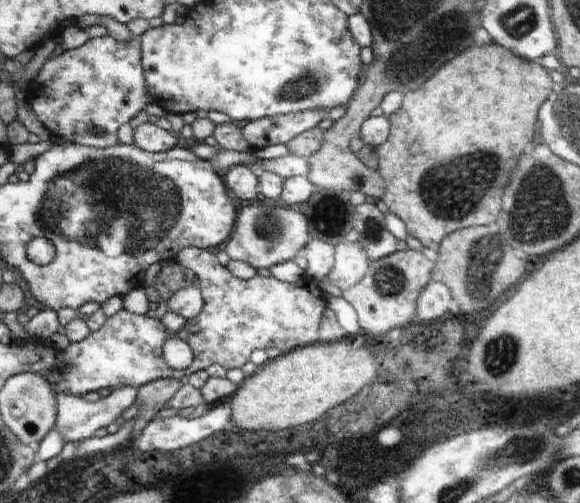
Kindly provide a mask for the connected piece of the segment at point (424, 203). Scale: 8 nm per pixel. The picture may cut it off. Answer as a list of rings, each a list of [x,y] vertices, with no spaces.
[[[495,44],[469,46],[465,52],[461,52],[453,60],[445,62],[445,66],[441,66],[441,70],[437,70],[437,74],[433,74],[433,78],[429,78],[429,82],[425,82],[421,88],[406,92],[402,105],[395,113],[387,116],[390,122],[389,138],[382,145],[375,148],[377,158],[379,158],[378,173],[383,177],[386,184],[380,204],[385,210],[396,214],[405,224],[408,234],[417,238],[424,248],[433,255],[437,254],[441,241],[449,233],[467,228],[467,226],[477,226],[477,224],[479,226],[487,226],[487,224],[493,224],[497,220],[497,214],[501,212],[501,196],[503,196],[503,190],[505,190],[505,186],[509,182],[509,176],[511,176],[513,168],[517,166],[519,156],[525,154],[525,150],[531,146],[531,142],[535,138],[537,110],[547,100],[551,90],[553,90],[553,80],[547,74],[547,70],[541,68],[539,64],[521,60],[521,58],[513,56],[509,50],[505,50],[501,46],[495,46]]]

